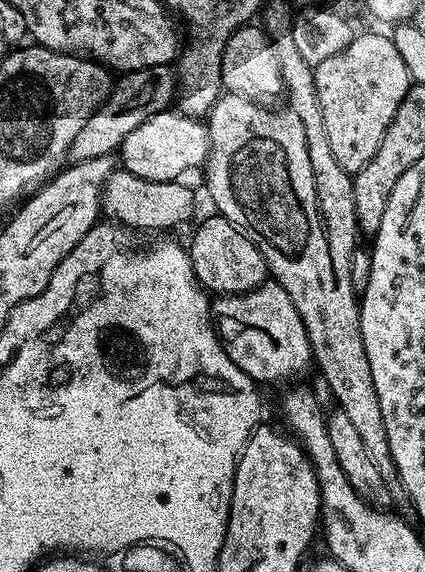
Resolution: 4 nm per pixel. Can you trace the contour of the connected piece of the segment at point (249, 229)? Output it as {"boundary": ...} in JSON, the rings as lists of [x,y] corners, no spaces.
{"boundary":[[[231,93],[221,94],[216,100],[206,116],[210,149],[208,162],[202,171],[208,174],[208,195],[219,215],[233,223],[256,246],[258,253],[262,253],[269,276],[282,285],[286,293],[290,293],[290,301],[294,301],[294,309],[298,309],[298,317],[302,317],[302,325],[306,325],[315,370],[326,377],[335,406],[346,413],[346,417],[350,417],[356,431],[362,436],[366,454],[370,456],[370,461],[374,461],[374,465],[378,465],[378,473],[382,473],[382,481],[386,481],[388,491],[393,497],[403,496],[404,487],[400,484],[390,445],[386,441],[386,424],[382,422],[374,377],[370,377],[370,361],[366,361],[366,345],[362,345],[358,295],[355,291],[349,293],[347,288],[342,291],[337,288],[333,266],[330,265],[327,239],[316,203],[314,173],[311,172],[307,153],[305,130],[292,110],[272,110],[276,109],[269,109],[253,99]]]}

